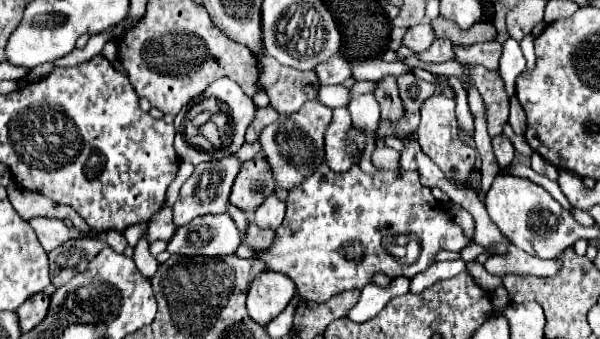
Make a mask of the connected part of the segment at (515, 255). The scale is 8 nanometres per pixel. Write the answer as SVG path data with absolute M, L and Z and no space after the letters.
M510 245L510 253L506 257L498 257L498 255L488 257L488 261L484 263L484 269L492 275L498 275L498 277L504 277L504 275L550 277L560 271L560 263L562 261L558 257L552 261L542 261L542 259L526 255L518 247Z

